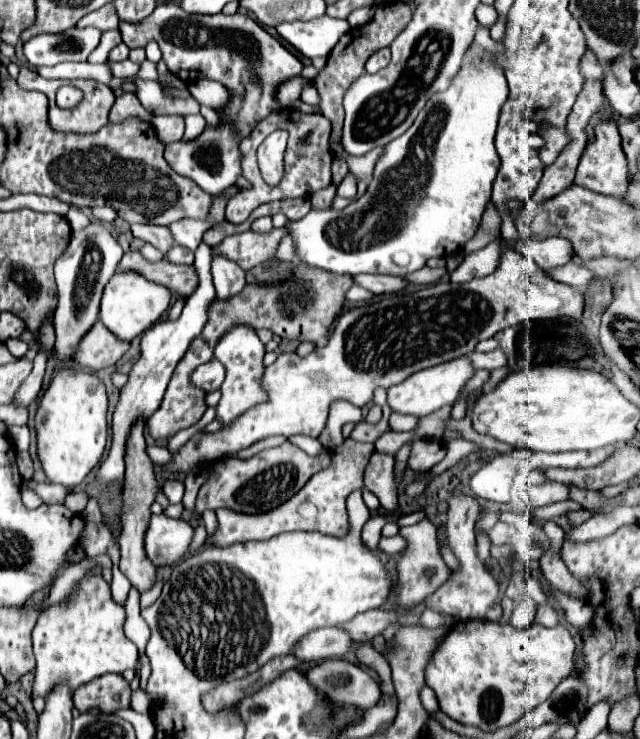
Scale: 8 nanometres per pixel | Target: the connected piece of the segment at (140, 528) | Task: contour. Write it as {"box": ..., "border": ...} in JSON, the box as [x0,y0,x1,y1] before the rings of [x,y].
{"box":[118,419,156,593],"border":[[[138,419],[126,439],[124,445],[124,461],[126,461],[126,491],[124,491],[124,503],[126,503],[126,511],[122,517],[122,533],[118,537],[120,543],[120,571],[128,577],[128,581],[132,583],[132,587],[138,589],[138,593],[144,593],[148,589],[152,589],[152,585],[156,583],[156,565],[146,557],[144,551],[144,535],[148,531],[148,519],[152,517],[150,513],[150,505],[154,503],[154,495],[156,495],[156,477],[154,477],[154,469],[152,469],[152,461],[146,453],[146,441],[144,441],[144,421]]]}

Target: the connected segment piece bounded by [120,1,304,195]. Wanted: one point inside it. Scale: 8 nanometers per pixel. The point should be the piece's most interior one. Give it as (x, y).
(233, 49)

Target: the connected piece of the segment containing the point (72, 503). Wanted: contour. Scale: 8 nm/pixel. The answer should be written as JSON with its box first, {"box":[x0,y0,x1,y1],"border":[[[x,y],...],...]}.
{"box":[64,493,88,513],"border":[[[68,493],[66,499],[64,499],[64,505],[74,513],[82,513],[86,503],[88,503],[88,495],[86,493]]]}

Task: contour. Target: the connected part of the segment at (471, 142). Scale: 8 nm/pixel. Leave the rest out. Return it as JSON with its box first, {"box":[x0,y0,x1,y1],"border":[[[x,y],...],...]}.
{"box":[288,45,508,275],"border":[[[472,45],[464,57],[462,69],[452,77],[448,89],[438,91],[428,99],[412,127],[400,135],[400,139],[394,139],[384,147],[386,153],[376,163],[372,183],[360,199],[342,211],[312,209],[306,217],[288,225],[288,235],[294,241],[296,263],[338,275],[408,275],[422,269],[430,257],[448,257],[462,251],[472,239],[472,233],[480,227],[500,167],[500,157],[494,149],[494,135],[506,99],[508,83],[502,67],[486,57],[478,45]]]}

